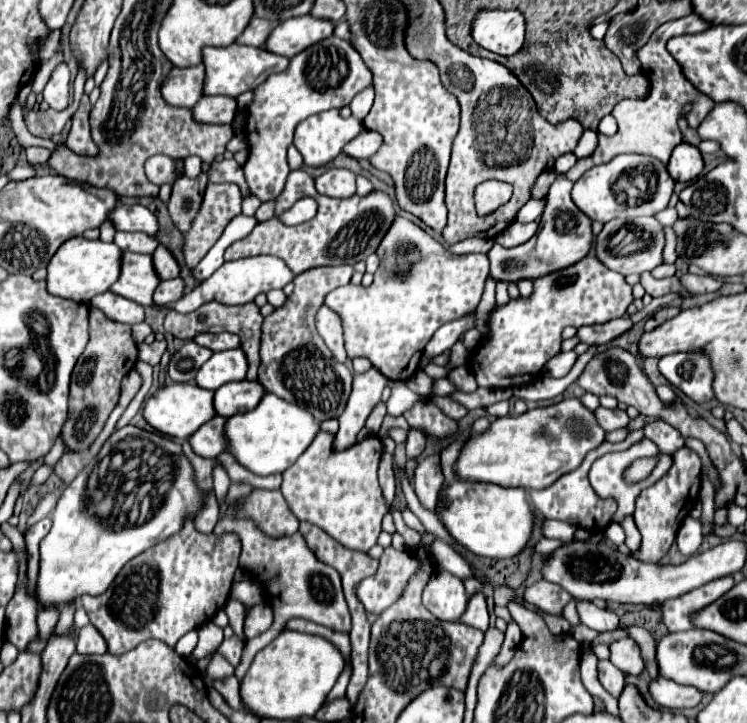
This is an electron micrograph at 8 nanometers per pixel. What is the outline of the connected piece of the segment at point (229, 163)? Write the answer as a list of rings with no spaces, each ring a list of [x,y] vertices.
[[[224,159],[220,163],[212,163],[212,167],[208,171],[208,179],[212,183],[228,181],[228,183],[240,185],[242,183],[242,167],[234,159]]]

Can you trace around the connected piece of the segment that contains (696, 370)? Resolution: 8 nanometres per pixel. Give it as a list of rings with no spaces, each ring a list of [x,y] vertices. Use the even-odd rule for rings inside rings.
[[[694,353],[664,355],[658,363],[658,369],[672,385],[676,385],[692,401],[706,403],[714,399],[712,391],[714,375],[704,355],[694,355]]]

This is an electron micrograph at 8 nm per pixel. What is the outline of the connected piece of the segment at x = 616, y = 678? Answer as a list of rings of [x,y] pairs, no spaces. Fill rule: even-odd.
[[[598,661],[598,679],[610,695],[620,697],[624,689],[624,675],[610,661]]]

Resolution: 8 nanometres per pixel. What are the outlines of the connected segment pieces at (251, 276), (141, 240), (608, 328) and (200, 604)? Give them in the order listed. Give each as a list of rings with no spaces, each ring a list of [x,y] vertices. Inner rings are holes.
[[[258,255],[248,259],[236,259],[236,261],[224,263],[212,277],[208,277],[194,291],[190,291],[180,301],[176,301],[172,309],[178,313],[190,313],[190,311],[196,311],[200,305],[204,305],[206,301],[218,301],[222,305],[244,305],[254,301],[258,293],[268,293],[270,289],[282,289],[292,279],[294,275],[288,271],[286,263],[282,263],[282,259],[278,257]]]
[[[116,233],[114,243],[120,249],[128,249],[134,253],[154,253],[154,249],[158,247],[158,241],[146,233]]]
[[[622,317],[622,319],[612,319],[610,323],[602,323],[602,325],[590,325],[590,327],[580,327],[578,329],[578,337],[588,343],[588,345],[606,345],[610,343],[612,339],[620,337],[622,333],[630,331],[632,329],[632,321],[628,317]]]
[[[186,519],[182,529],[162,543],[154,545],[152,549],[144,551],[142,555],[134,557],[122,571],[116,575],[114,583],[108,587],[106,593],[100,597],[82,597],[82,605],[88,611],[90,623],[102,633],[108,645],[108,653],[122,655],[130,649],[134,649],[138,643],[148,639],[164,641],[166,645],[174,647],[182,635],[186,635],[192,629],[202,627],[208,623],[228,601],[230,589],[232,589],[232,577],[238,567],[240,557],[240,539],[234,533],[214,535],[214,533],[200,533],[194,527],[194,521]]]

